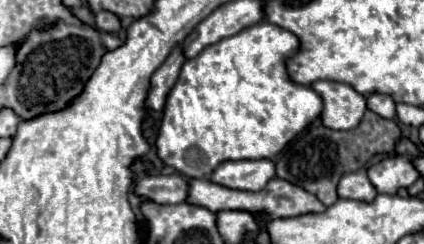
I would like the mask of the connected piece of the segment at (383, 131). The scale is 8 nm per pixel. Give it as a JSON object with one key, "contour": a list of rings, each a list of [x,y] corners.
{"contour":[[[367,111],[361,119],[361,125],[351,131],[333,131],[321,125],[321,121],[313,121],[301,135],[297,135],[273,161],[277,167],[277,177],[303,187],[305,191],[313,193],[325,207],[333,205],[337,197],[337,181],[345,173],[359,171],[365,167],[375,155],[387,153],[395,147],[401,131],[395,121],[381,119],[373,111]]]}

